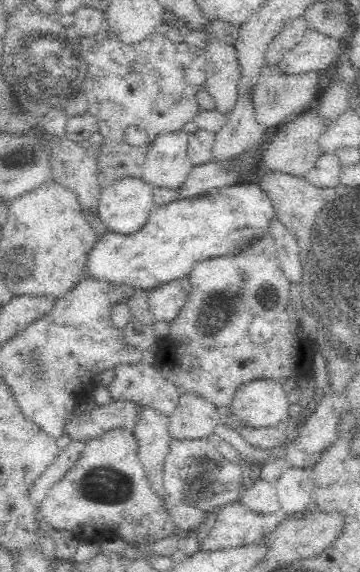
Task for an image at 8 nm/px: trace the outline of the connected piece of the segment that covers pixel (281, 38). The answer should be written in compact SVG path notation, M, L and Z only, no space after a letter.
M303 16L288 21L284 29L270 43L268 53L265 55L265 63L278 66L282 57L301 41L307 30L308 26Z

